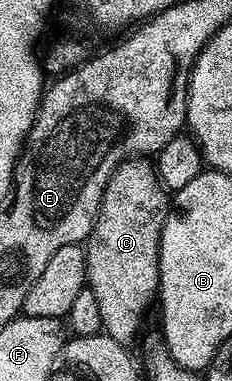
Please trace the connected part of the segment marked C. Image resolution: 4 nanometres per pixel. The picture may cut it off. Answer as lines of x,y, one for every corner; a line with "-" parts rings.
130,158
124,160
124,162
116,168
111,174
111,178
107,182
105,187
105,193
103,194
103,202
99,206
99,214
95,218
93,228
89,232
89,239
84,245
85,249
85,278
87,286
91,290
91,294
95,294
95,298
99,301
99,311
101,311
101,317
103,317
103,332
104,335
115,338
122,342
130,342
129,340
136,341
139,333
142,331
141,323
145,320
145,311
149,307
154,307
155,301
159,296
159,285
161,282
161,235
163,234
163,226
165,225
165,219
169,217
171,211
171,196
167,191
164,184
161,183
161,179
157,176
156,167
148,159
145,158

